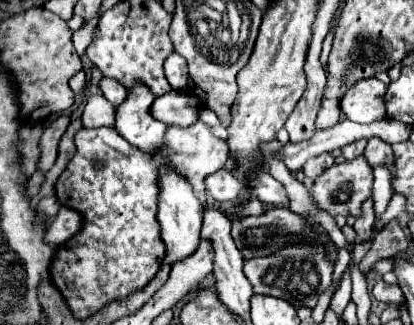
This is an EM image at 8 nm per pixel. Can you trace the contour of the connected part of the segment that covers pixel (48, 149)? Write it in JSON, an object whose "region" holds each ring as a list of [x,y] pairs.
{"region":[[[61,115],[41,135],[41,141],[39,141],[41,157],[39,157],[39,163],[37,163],[37,171],[47,173],[53,167],[53,163],[57,159],[57,143],[59,143],[61,135],[65,133],[67,125],[69,125],[69,115]]]}

